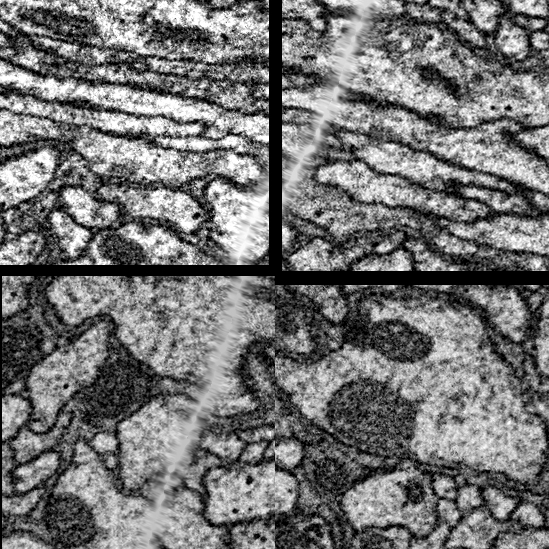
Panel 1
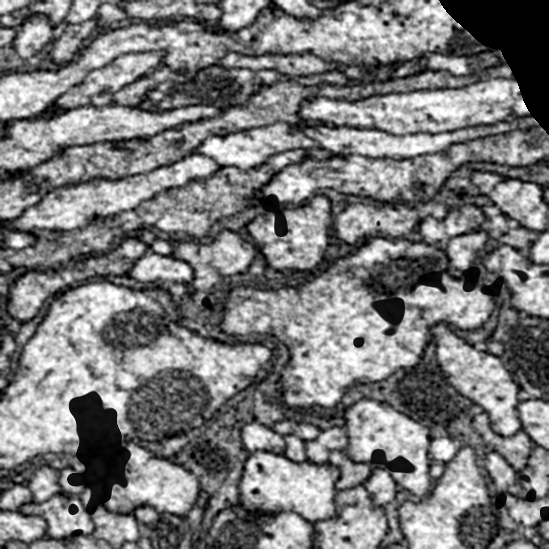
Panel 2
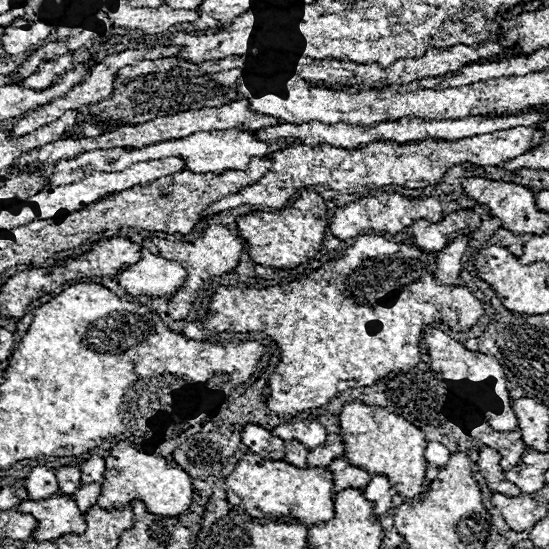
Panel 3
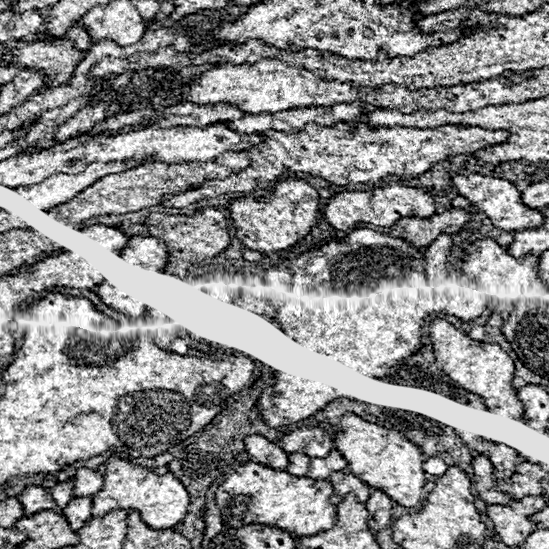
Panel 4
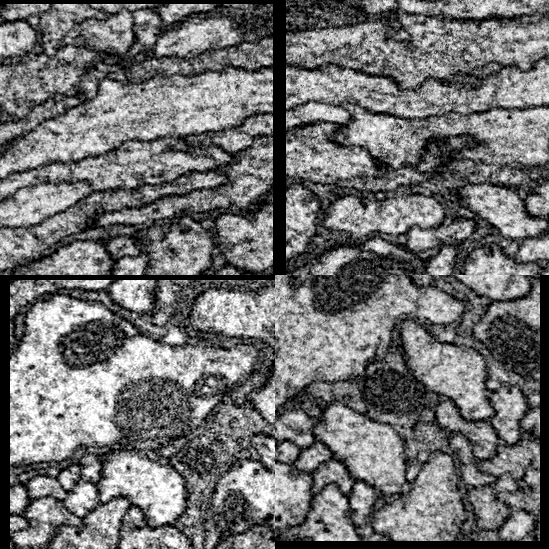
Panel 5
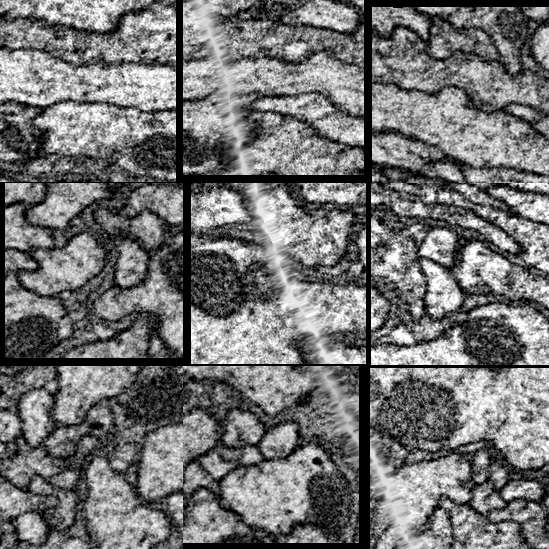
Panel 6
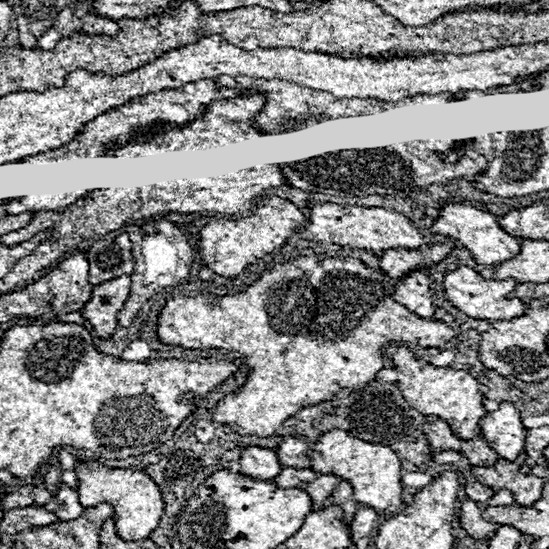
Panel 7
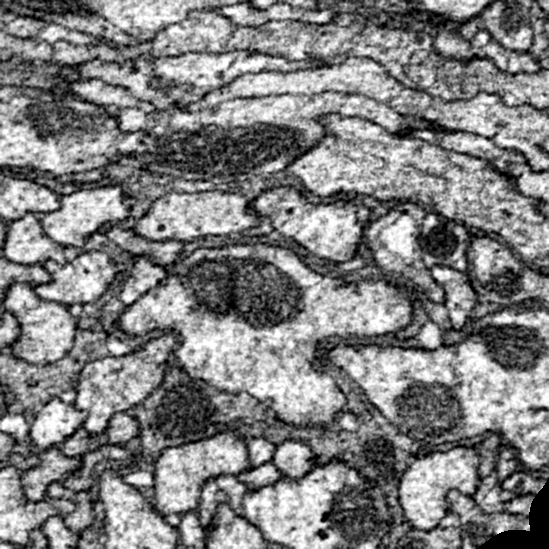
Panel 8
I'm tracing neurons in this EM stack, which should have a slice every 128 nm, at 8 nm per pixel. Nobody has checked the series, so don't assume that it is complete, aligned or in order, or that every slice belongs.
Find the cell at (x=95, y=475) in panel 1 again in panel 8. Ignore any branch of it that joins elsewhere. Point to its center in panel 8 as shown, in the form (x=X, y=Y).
(x=136, y=534)

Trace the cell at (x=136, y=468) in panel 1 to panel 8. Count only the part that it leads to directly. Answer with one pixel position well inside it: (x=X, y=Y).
(x=180, y=472)

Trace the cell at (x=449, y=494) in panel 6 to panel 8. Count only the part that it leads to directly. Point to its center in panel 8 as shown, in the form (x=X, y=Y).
(x=422, y=491)

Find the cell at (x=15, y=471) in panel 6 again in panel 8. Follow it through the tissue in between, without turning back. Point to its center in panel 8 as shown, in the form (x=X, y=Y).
(x=54, y=467)

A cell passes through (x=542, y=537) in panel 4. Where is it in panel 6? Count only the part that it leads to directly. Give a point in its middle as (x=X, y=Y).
(x=32, y=528)

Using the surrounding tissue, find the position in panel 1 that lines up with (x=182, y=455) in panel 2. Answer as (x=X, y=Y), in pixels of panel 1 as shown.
(x=363, y=471)

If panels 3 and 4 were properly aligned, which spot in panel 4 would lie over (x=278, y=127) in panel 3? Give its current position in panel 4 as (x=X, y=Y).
(x=275, y=118)

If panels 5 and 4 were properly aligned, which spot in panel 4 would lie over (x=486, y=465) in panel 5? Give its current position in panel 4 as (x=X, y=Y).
(x=497, y=483)

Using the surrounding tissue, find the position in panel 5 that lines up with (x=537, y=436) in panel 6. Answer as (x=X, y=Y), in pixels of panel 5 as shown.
(x=27, y=435)

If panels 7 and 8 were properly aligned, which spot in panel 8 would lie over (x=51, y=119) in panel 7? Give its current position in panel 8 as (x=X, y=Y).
(x=495, y=133)

